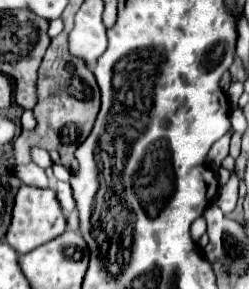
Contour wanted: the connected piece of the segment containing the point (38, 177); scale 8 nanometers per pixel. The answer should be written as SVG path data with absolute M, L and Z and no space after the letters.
M34 163L16 167L16 175L22 179L22 183L36 185L36 187L48 187L48 177L46 177L44 169L38 169L38 165L34 165Z

